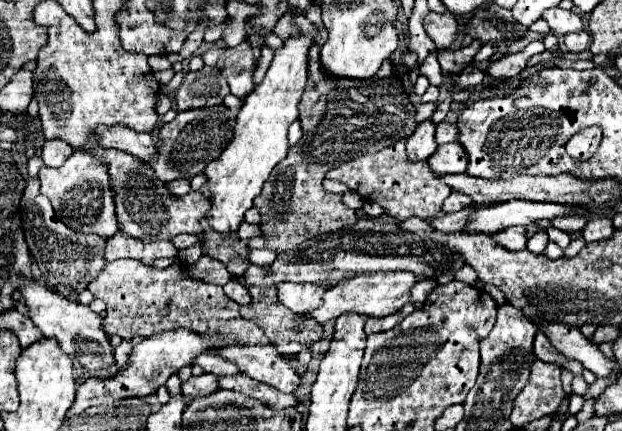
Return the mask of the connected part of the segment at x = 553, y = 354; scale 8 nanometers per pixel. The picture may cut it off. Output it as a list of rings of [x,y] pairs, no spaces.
[[[539,331],[537,337],[535,337],[535,355],[537,355],[537,359],[541,359],[541,361],[545,361],[545,363],[555,363],[555,365],[559,365],[561,369],[571,371],[574,376],[581,376],[581,373],[583,373],[583,365],[579,365],[579,361],[567,359],[565,355],[561,355],[561,353],[551,345],[551,341],[547,339],[547,335],[543,335],[543,331]]]

